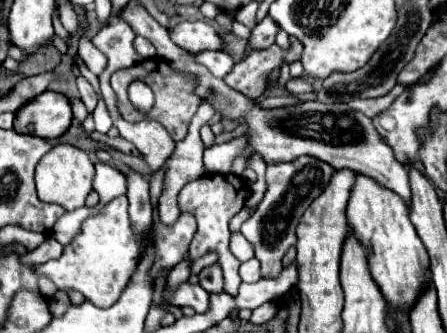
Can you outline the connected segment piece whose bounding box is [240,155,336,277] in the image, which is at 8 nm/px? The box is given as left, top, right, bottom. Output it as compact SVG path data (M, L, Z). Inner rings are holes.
M302 155L290 163L272 163L266 167L266 193L260 209L242 225L240 233L254 245L254 257L260 261L262 277L278 277L282 257L288 247L296 245L296 225L308 205L326 189L336 169L316 157Z

